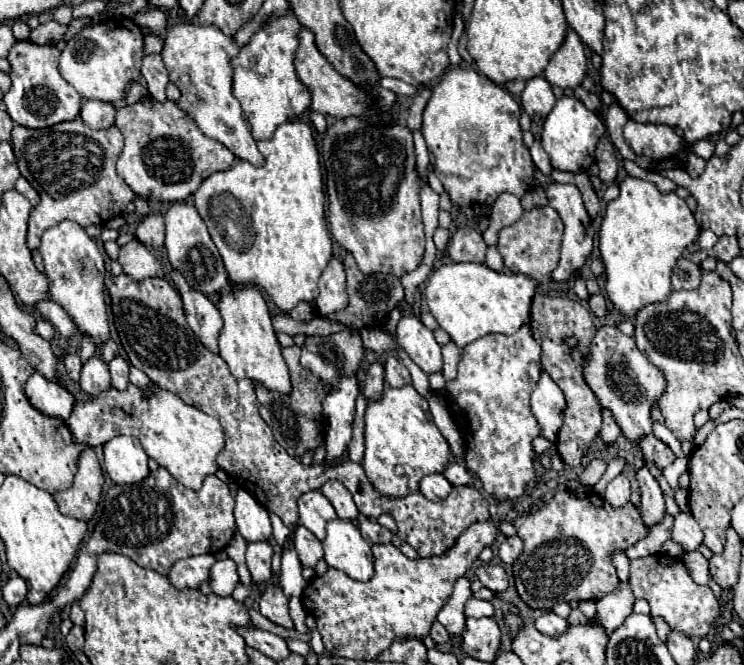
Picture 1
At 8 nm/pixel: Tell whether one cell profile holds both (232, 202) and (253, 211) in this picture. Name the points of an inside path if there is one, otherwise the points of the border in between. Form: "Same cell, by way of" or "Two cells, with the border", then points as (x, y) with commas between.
Same cell, by way of (240, 214)

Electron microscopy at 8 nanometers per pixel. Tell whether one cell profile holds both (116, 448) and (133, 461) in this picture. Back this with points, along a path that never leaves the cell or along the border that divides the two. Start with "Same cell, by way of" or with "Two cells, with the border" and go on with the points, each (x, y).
Same cell, by way of (126, 451)

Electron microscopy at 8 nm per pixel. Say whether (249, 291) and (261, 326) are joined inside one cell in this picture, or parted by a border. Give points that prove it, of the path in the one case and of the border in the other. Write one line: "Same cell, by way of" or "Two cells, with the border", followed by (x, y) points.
Same cell, by way of (248, 312)

